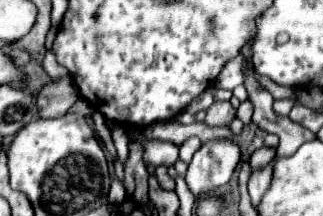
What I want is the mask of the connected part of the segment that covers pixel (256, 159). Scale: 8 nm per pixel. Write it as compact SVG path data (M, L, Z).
M264 145L264 147L260 147L260 149L256 149L256 151L252 153L250 165L252 165L252 169L258 169L258 167L264 167L266 163L270 163L274 157L276 157L276 147Z

